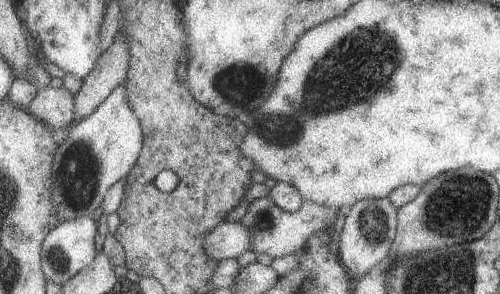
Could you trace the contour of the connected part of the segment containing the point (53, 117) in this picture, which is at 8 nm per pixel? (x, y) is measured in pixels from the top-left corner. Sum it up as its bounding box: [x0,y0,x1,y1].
[27,85,76,129]

